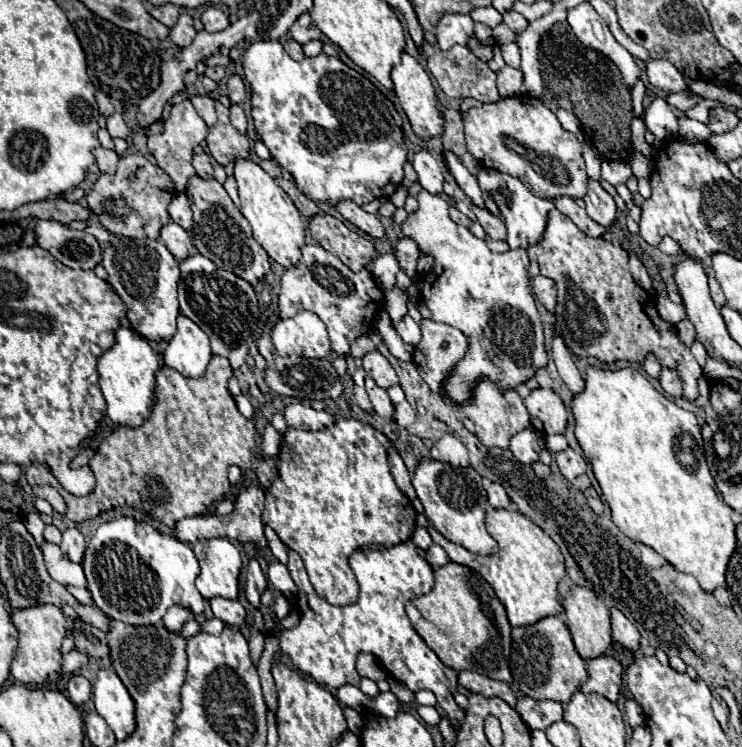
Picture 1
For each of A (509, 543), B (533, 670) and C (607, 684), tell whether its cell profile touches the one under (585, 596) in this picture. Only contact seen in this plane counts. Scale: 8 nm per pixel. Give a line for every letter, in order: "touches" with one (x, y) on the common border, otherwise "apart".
A: touches (562, 606)
B: touches (573, 640)
C: touches (596, 657)

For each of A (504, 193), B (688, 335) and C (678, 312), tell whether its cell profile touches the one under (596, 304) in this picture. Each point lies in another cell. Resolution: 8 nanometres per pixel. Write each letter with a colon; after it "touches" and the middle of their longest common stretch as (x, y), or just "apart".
A: touches (545, 226)
B: touches (679, 338)
C: touches (659, 314)

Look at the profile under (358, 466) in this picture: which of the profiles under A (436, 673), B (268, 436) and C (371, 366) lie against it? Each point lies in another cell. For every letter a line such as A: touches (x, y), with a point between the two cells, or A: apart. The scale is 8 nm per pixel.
A: touches (350, 568)
B: touches (280, 445)
C: apart

